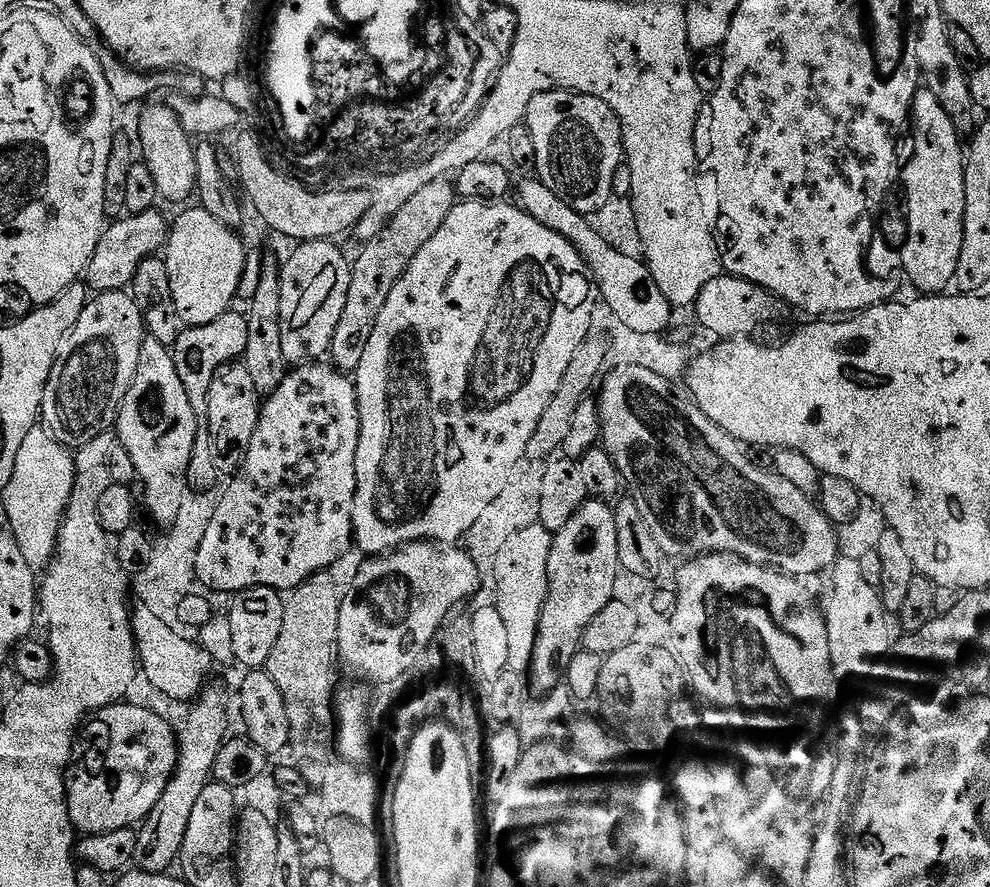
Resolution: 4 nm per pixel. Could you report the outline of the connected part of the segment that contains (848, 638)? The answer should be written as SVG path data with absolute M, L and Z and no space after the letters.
M841 555L836 563L830 569L832 576L832 597L825 604L822 604L824 620L826 621L826 634L830 638L830 662L832 669L835 670L835 676L839 683L846 684L871 669L872 665L877 663L881 658L889 655L890 649L894 644L894 635L892 628L888 625L890 613L884 608L881 595L877 585L866 582L862 578L862 566L855 555Z

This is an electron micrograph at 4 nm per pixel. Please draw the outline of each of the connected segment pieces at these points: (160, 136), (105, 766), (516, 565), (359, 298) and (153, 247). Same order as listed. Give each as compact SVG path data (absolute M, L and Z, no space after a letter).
M160 102L160 104L152 104L149 103L144 113L140 116L140 144L138 140L138 148L144 151L144 156L142 156L143 163L148 165L148 169L150 170L150 174L154 174L154 186L158 186L158 197L161 201L164 200L184 200L189 195L190 197L196 191L196 150L194 147L193 137L189 136L187 130L182 126L182 122L178 122L178 118L174 114L174 110L169 108L167 103Z
M117 702L108 704L105 708L97 708L85 719L84 723L78 729L76 743L72 745L72 761L64 773L64 794L68 803L68 813L70 814L70 822L77 833L87 834L89 836L97 836L103 832L113 832L118 828L127 828L129 826L139 825L148 817L150 810L154 810L154 802L158 802L158 798L162 796L162 790L166 788L174 770L176 769L176 759L180 753L180 745L178 743L177 729L172 729L168 725L168 720L164 716L159 716L156 712L151 712L148 708L143 708L140 704L128 704L129 702Z
M528 528L520 536L512 536L500 552L500 568L496 576L500 580L500 608L502 623L508 635L508 668L527 673L532 663L534 642L538 632L538 618L542 618L542 606L548 593L548 563L552 549L553 533L544 528Z
M441 178L430 182L427 186L422 186L422 190L418 190L418 194L414 194L414 198L410 198L406 206L402 206L402 210L398 210L396 216L389 220L386 226L382 226L378 234L374 234L374 238L363 241L361 248L364 249L357 254L356 260L354 256L351 261L352 277L350 278L350 290L346 294L346 310L342 310L342 319L338 321L338 330L334 330L332 339L330 360L341 372L355 373L358 362L362 362L362 354L366 351L370 334L374 330L374 322L378 322L378 314L382 314L382 306L386 306L386 298L390 298L390 290L394 290L398 278L402 278L410 262L414 262L414 254L418 254L418 250L422 250L422 246L426 246L426 242L430 242L434 234L438 234L442 222L446 222L446 214L454 210L457 202L458 188L451 179Z
M160 210L124 214L113 219L105 227L102 238L88 263L86 284L93 293L118 292L131 285L138 266L146 257L159 253L165 247L166 237L170 231L169 221L164 221Z

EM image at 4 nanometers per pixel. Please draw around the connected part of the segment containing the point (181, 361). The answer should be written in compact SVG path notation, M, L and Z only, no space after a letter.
M236 311L223 312L214 318L214 322L206 322L206 326L185 327L172 348L172 357L178 366L178 378L182 378L182 386L186 386L186 398L190 398L197 421L207 421L208 395L210 382L214 382L214 370L232 360L240 360L246 350L248 318L243 311Z

